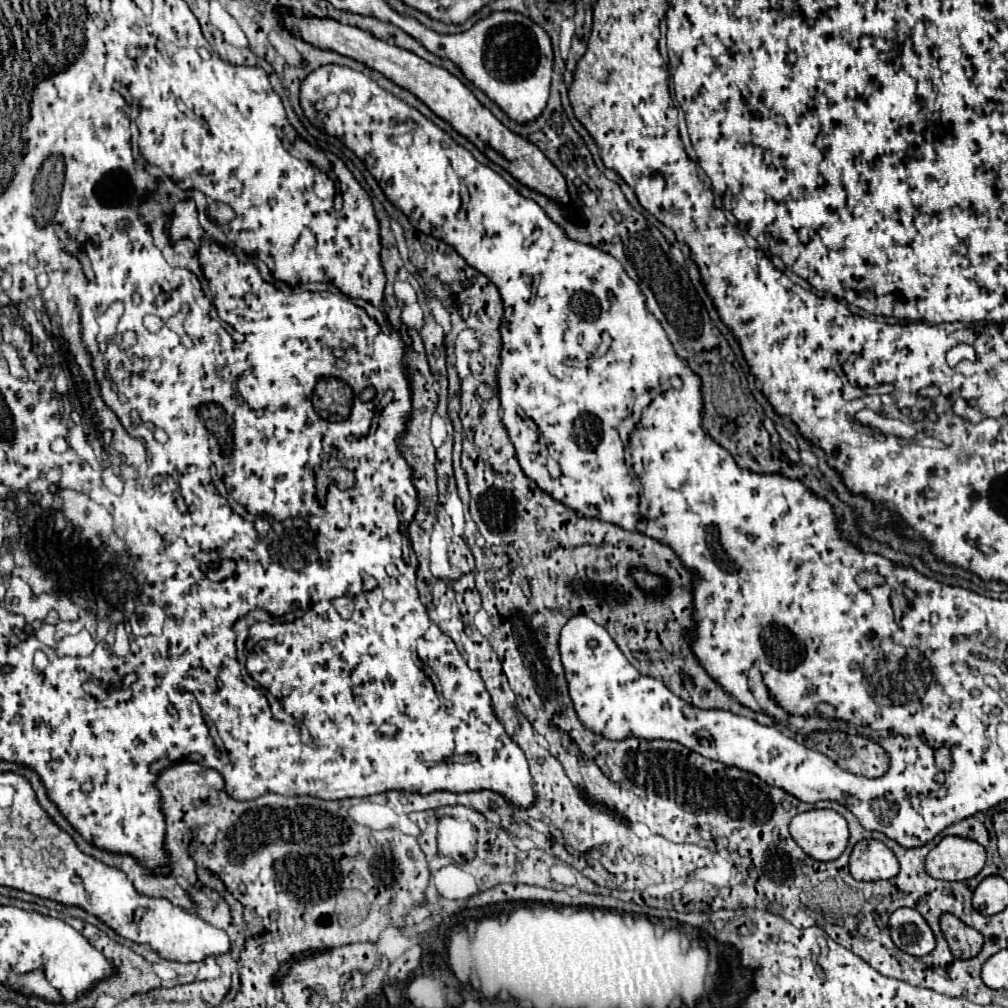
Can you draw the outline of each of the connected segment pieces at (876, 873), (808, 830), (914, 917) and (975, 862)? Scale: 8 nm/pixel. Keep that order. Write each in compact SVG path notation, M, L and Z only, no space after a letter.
M862 840L850 854L850 874L864 882L894 878L898 874L898 860L884 842Z
M808 810L790 822L796 844L814 860L834 860L848 844L848 824L834 810Z
M898 908L890 916L892 942L910 956L926 956L934 950L934 934L914 908Z
M946 836L926 856L926 872L938 880L974 878L986 862L986 850L968 838Z

